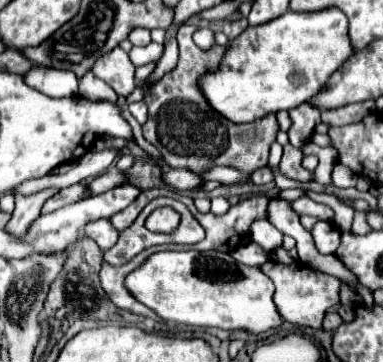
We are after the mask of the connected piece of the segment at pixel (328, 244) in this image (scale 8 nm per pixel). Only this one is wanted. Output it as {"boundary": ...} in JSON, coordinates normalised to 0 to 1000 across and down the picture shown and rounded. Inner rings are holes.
{"boundary":[[[828,610],[817,627],[812,646],[822,660],[822,682],[833,699],[854,704],[854,699],[875,699],[875,688],[885,682],[885,633],[869,627],[869,616],[859,610]]]}

